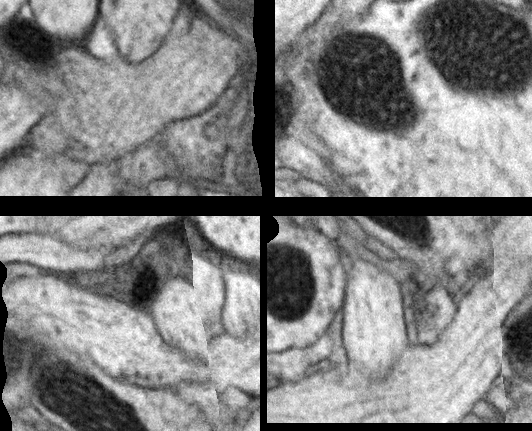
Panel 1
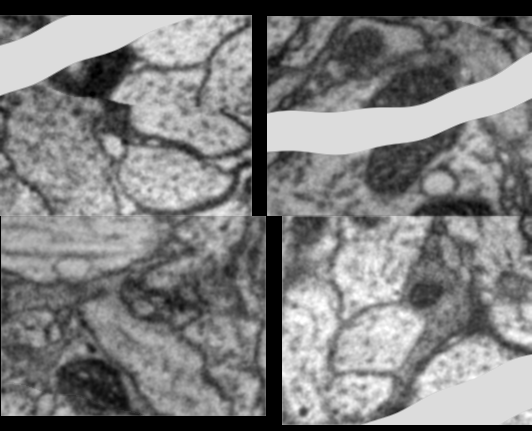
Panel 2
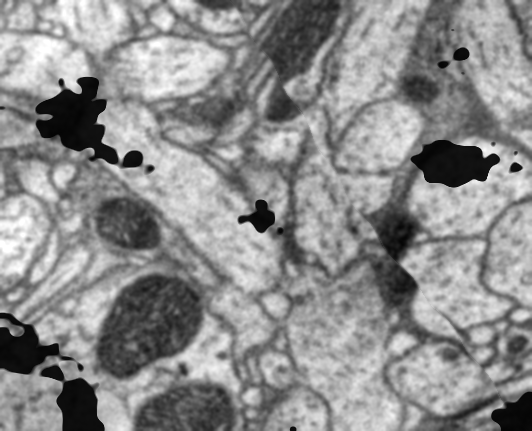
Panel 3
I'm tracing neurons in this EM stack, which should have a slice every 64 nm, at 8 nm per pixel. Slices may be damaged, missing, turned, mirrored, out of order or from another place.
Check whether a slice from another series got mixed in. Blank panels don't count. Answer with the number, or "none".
none

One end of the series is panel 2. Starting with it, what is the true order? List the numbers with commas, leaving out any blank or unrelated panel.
2, 3, 1

